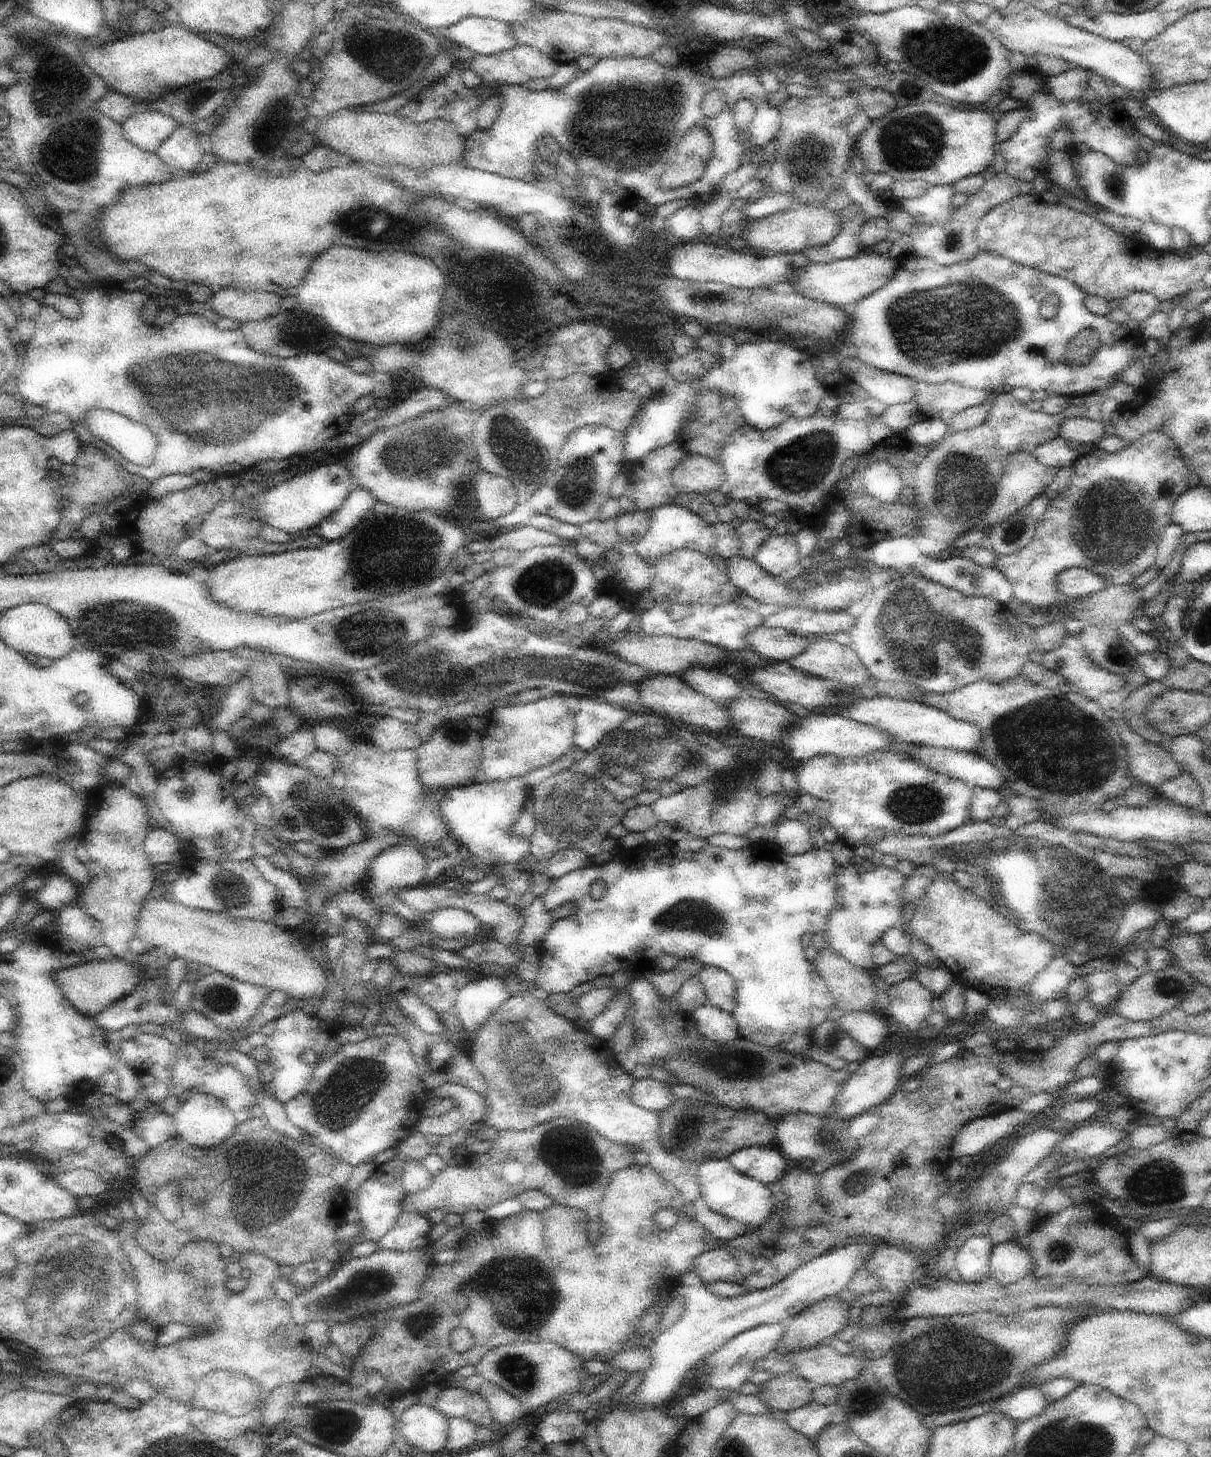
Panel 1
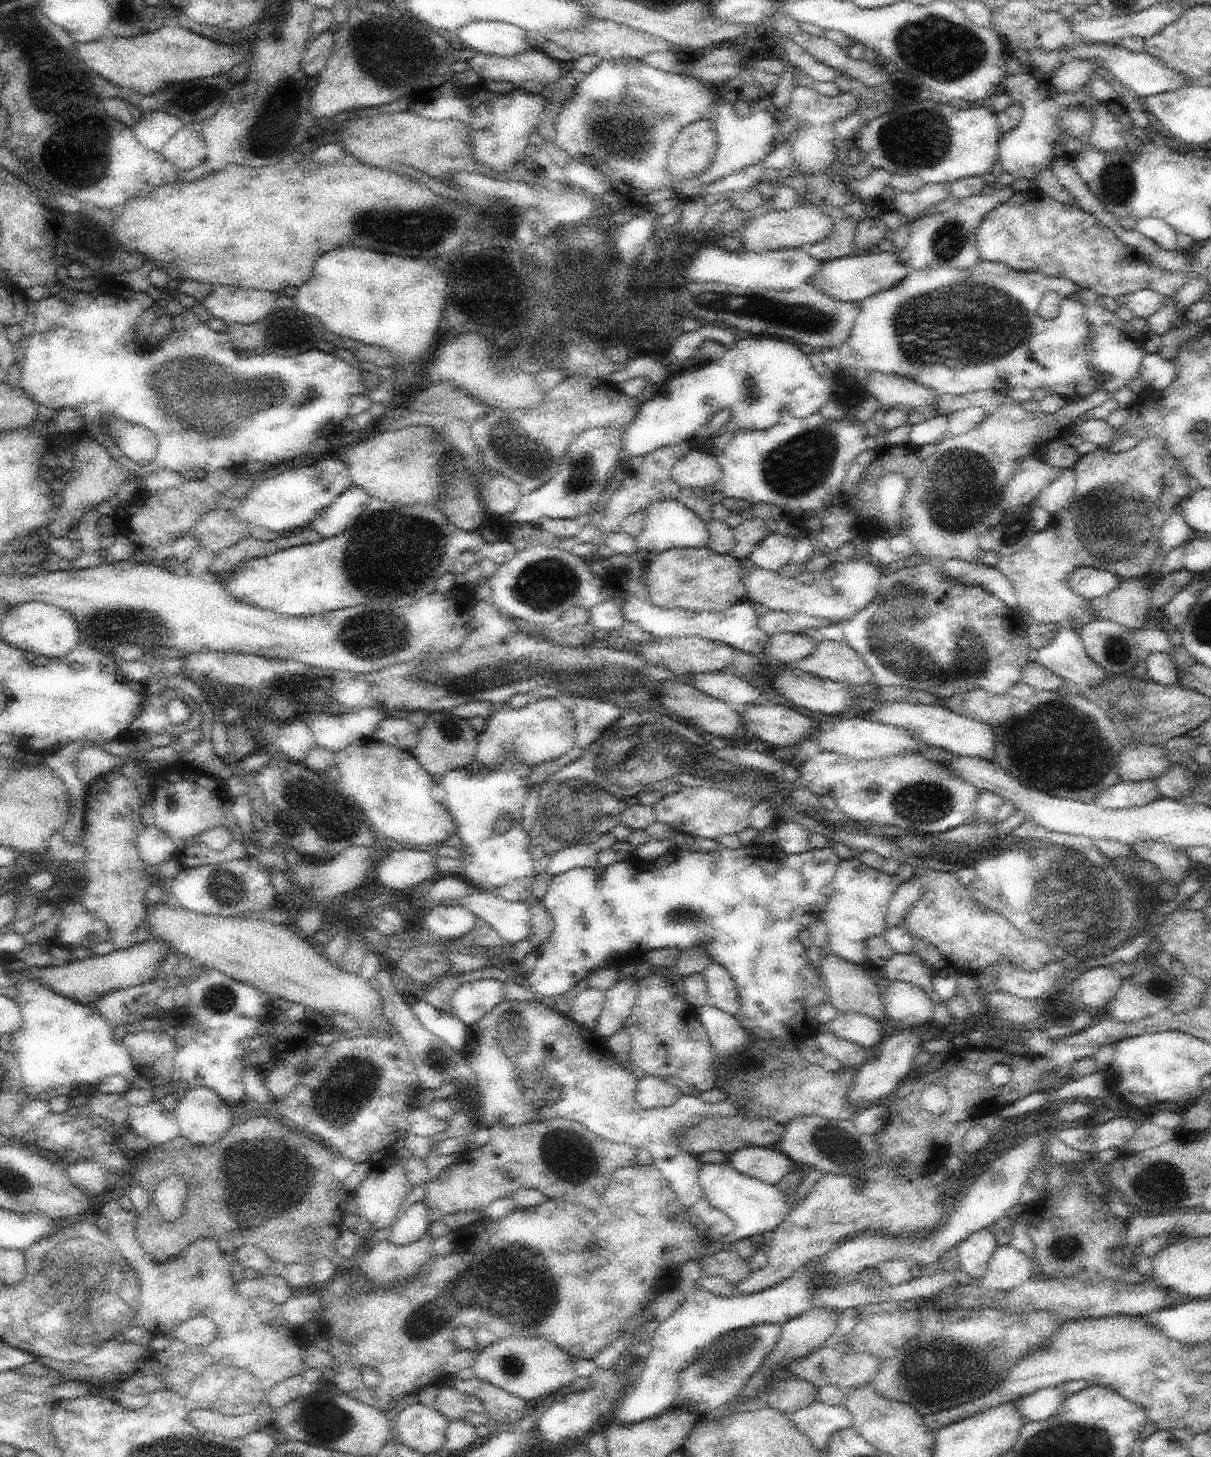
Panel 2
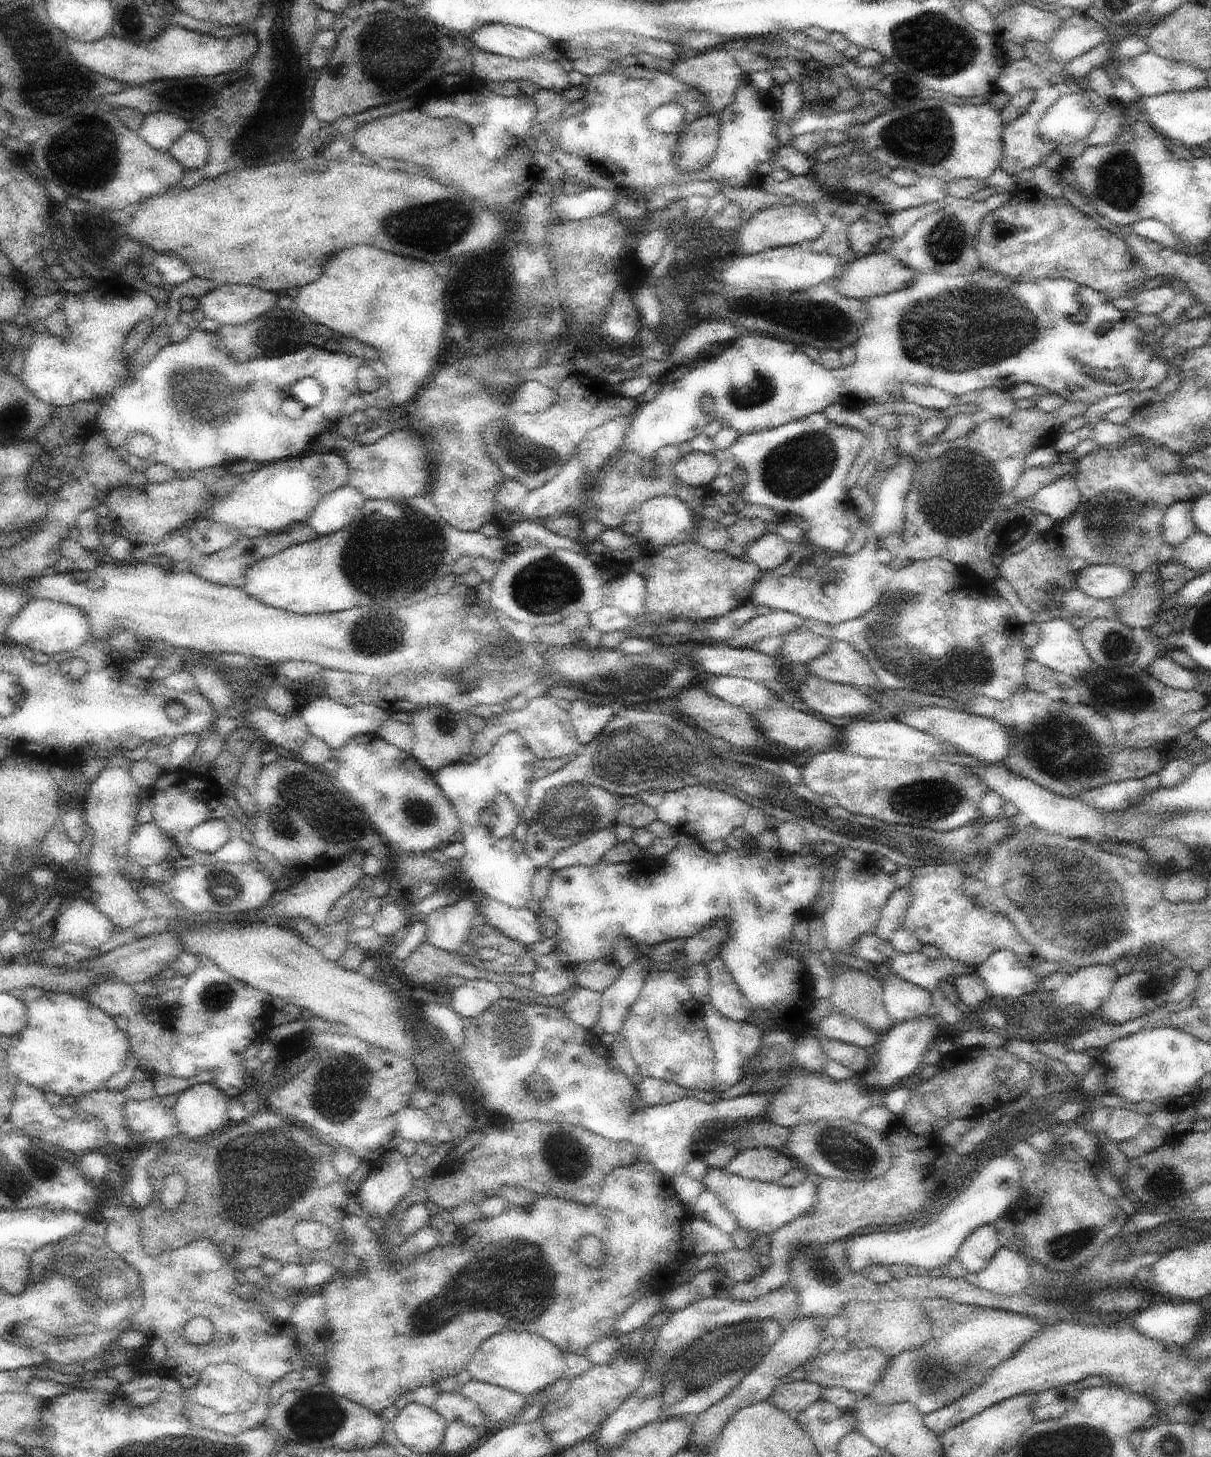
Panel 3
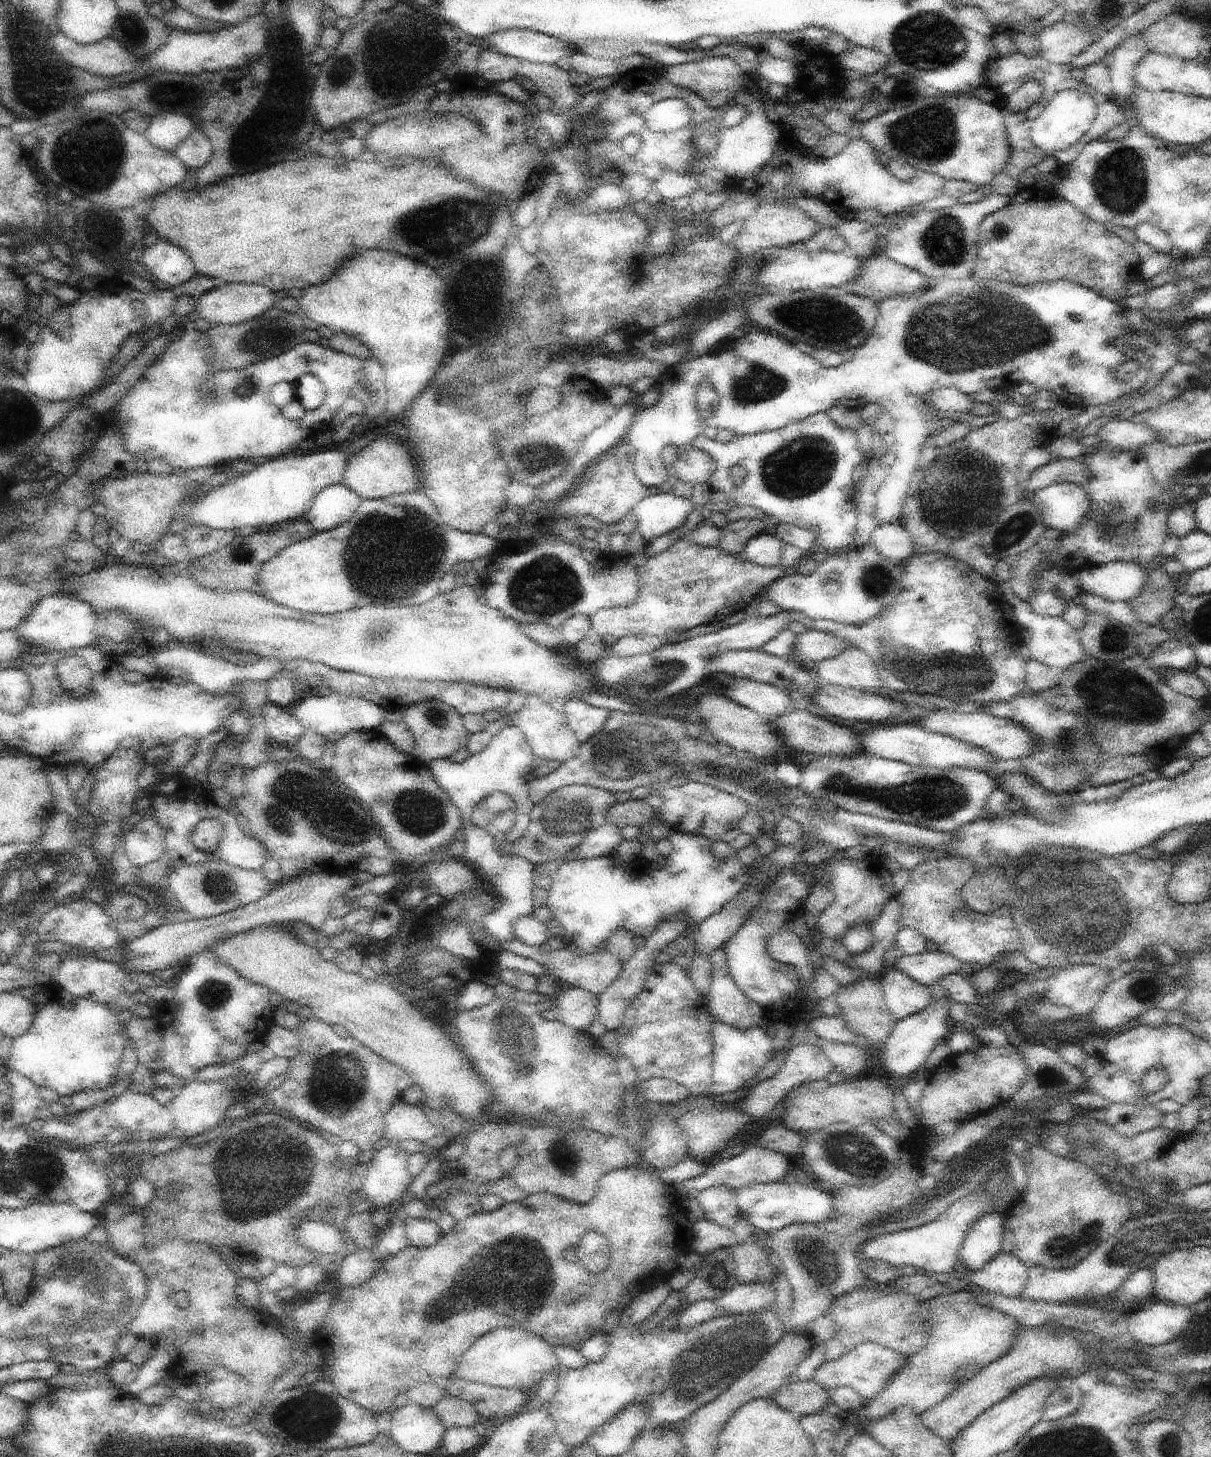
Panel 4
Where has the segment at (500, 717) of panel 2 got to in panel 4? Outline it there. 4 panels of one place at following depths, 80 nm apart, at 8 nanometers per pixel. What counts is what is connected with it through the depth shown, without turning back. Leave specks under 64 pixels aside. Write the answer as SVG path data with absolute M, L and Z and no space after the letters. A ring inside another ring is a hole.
M528 695L523 698L524 704L522 704L521 708L509 713L504 711L504 716L500 720L489 722L486 730L472 734L468 740L468 746L466 746L468 752L471 755L477 754L480 750L488 748L490 742L494 740L494 736L498 736L506 726L516 726L524 734L535 757L561 763L575 758L580 751L581 743L578 741L568 722L566 722L566 716L561 711L555 710L551 702L544 701L540 696Z

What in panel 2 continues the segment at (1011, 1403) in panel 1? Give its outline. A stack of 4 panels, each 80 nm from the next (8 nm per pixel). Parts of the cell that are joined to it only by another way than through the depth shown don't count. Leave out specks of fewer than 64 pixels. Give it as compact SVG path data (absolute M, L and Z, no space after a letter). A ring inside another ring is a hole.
M1048 1387L1019 1398L1015 1404L1027 1422L1043 1421L1056 1414L1069 1399L1070 1397L1065 1397L1059 1387Z

